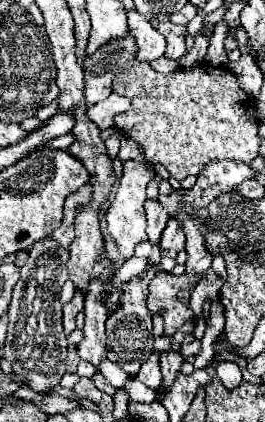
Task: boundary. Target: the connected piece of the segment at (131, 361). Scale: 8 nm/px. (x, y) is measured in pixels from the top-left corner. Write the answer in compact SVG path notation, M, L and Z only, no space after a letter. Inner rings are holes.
M144 241L136 247L138 257L146 257L150 267L144 271L144 277L132 277L126 285L124 285L124 293L122 299L118 303L118 307L110 313L108 321L106 321L106 335L108 335L108 349L106 349L106 357L116 363L118 367L122 367L130 377L138 373L140 365L144 361L148 361L148 357L152 355L154 349L154 333L152 333L152 315L148 313L148 305L146 305L146 295L148 295L148 281L152 281L152 277L156 275L156 265L160 263L160 247L152 247L150 241Z

